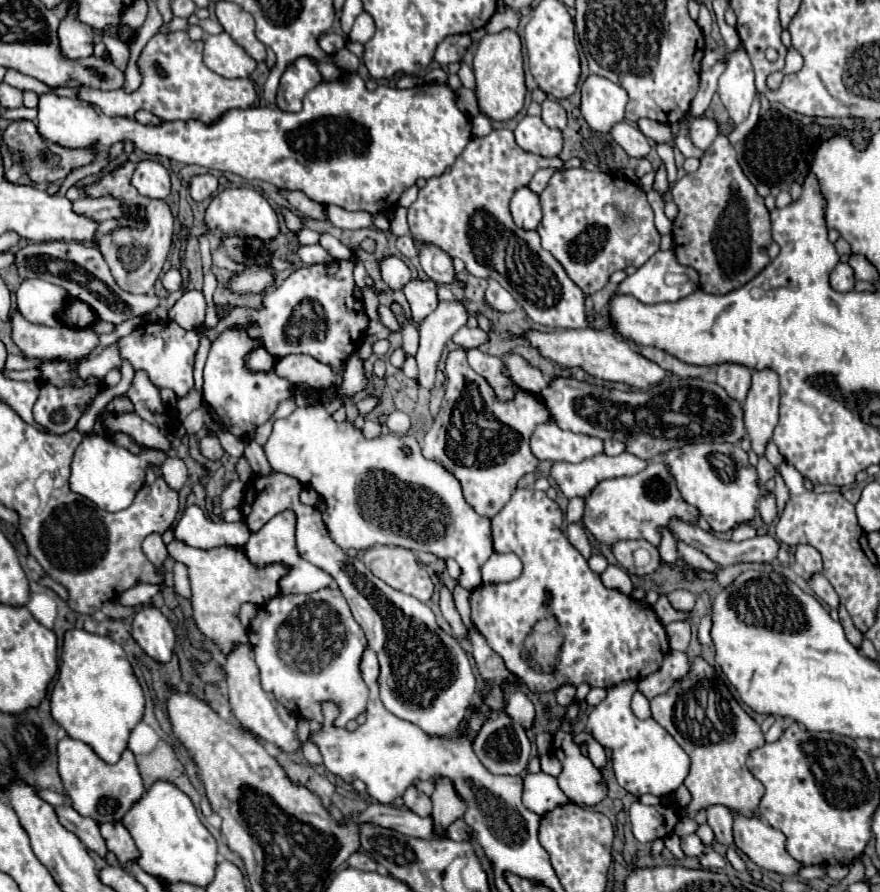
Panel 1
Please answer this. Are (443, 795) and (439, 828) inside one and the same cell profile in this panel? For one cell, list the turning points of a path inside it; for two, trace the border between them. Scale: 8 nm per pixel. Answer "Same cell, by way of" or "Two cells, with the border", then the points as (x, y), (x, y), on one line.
Same cell, by way of (437, 812)

